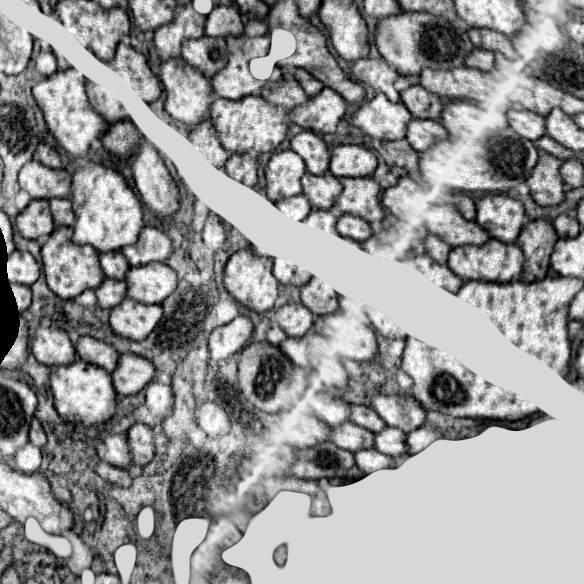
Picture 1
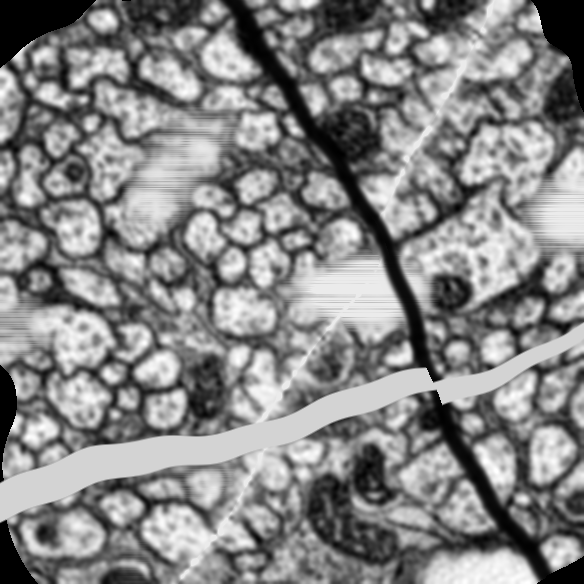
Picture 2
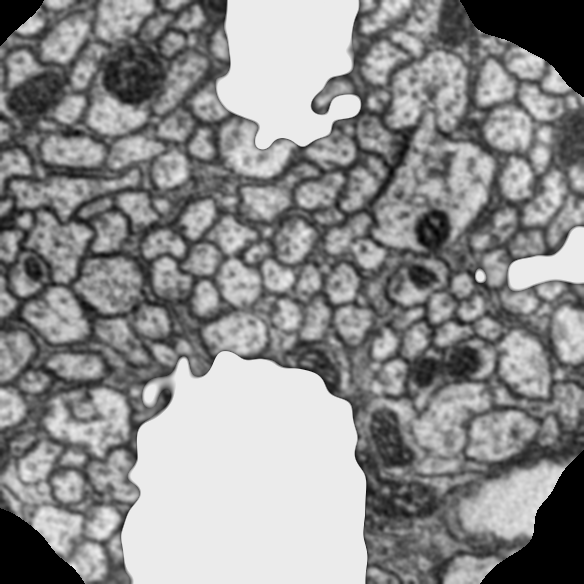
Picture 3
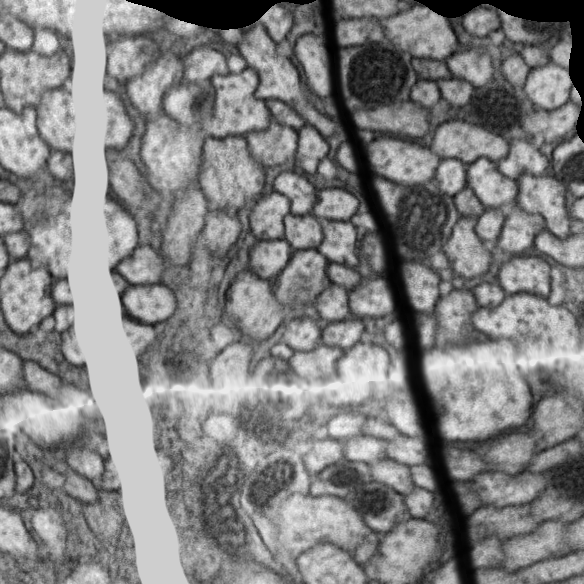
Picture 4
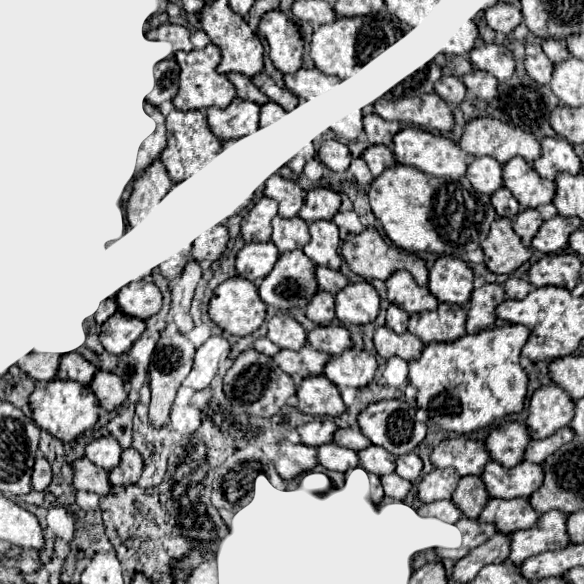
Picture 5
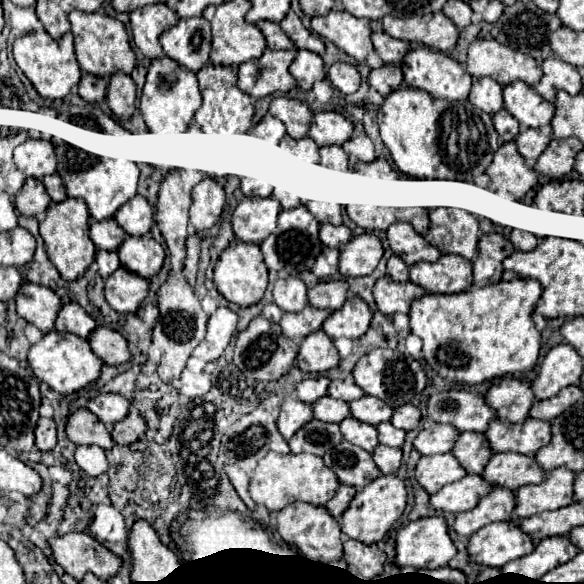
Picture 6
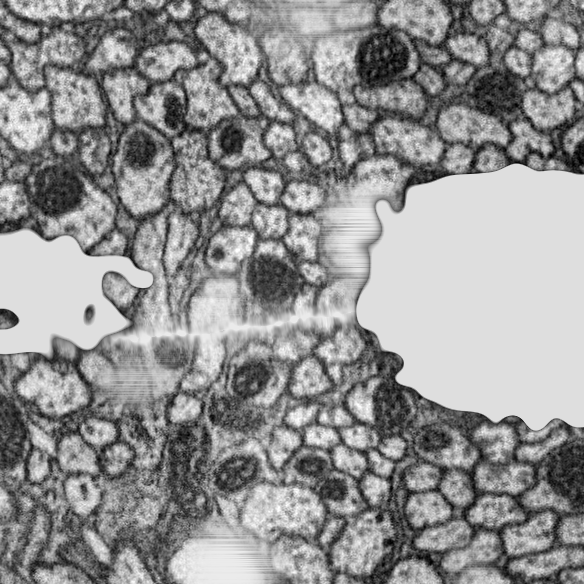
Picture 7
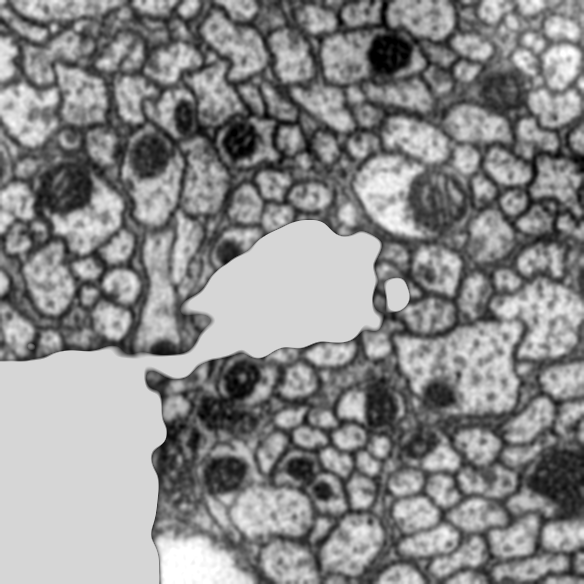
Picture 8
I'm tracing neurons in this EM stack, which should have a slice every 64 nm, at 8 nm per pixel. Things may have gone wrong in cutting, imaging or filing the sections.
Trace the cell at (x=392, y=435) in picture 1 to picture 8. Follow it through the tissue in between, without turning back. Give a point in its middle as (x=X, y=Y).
(x=351, y=437)

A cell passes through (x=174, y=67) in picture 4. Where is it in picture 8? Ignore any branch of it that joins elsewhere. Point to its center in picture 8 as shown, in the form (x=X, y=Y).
(x=129, y=92)

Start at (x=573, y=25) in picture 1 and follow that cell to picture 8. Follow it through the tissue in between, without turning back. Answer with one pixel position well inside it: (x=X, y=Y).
(x=529, y=64)

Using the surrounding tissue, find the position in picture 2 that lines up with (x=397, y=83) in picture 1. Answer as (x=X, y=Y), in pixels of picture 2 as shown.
(x=250, y=93)

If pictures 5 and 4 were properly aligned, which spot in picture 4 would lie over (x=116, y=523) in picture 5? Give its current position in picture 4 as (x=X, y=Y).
(x=100, y=528)

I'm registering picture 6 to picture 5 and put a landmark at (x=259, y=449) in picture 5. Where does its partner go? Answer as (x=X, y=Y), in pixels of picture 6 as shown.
(x=266, y=411)

